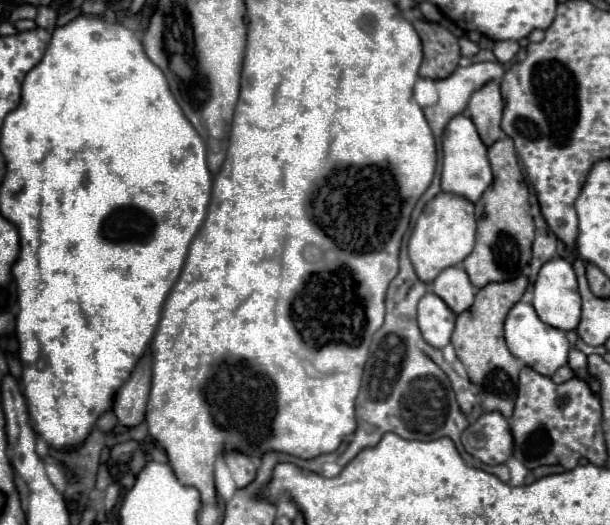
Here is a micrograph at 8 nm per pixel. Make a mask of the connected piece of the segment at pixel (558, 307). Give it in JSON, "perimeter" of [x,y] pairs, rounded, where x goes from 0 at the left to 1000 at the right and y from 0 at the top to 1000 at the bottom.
{"perimeter":[[[908,490],[902,497],[895,497],[879,528],[875,539],[875,573],[872,573],[882,604],[895,615],[905,619],[911,627],[921,630],[938,630],[944,627],[948,611],[951,611],[951,558],[948,558],[948,535],[944,535],[944,520],[938,512],[938,505],[921,493],[921,490]]]}

